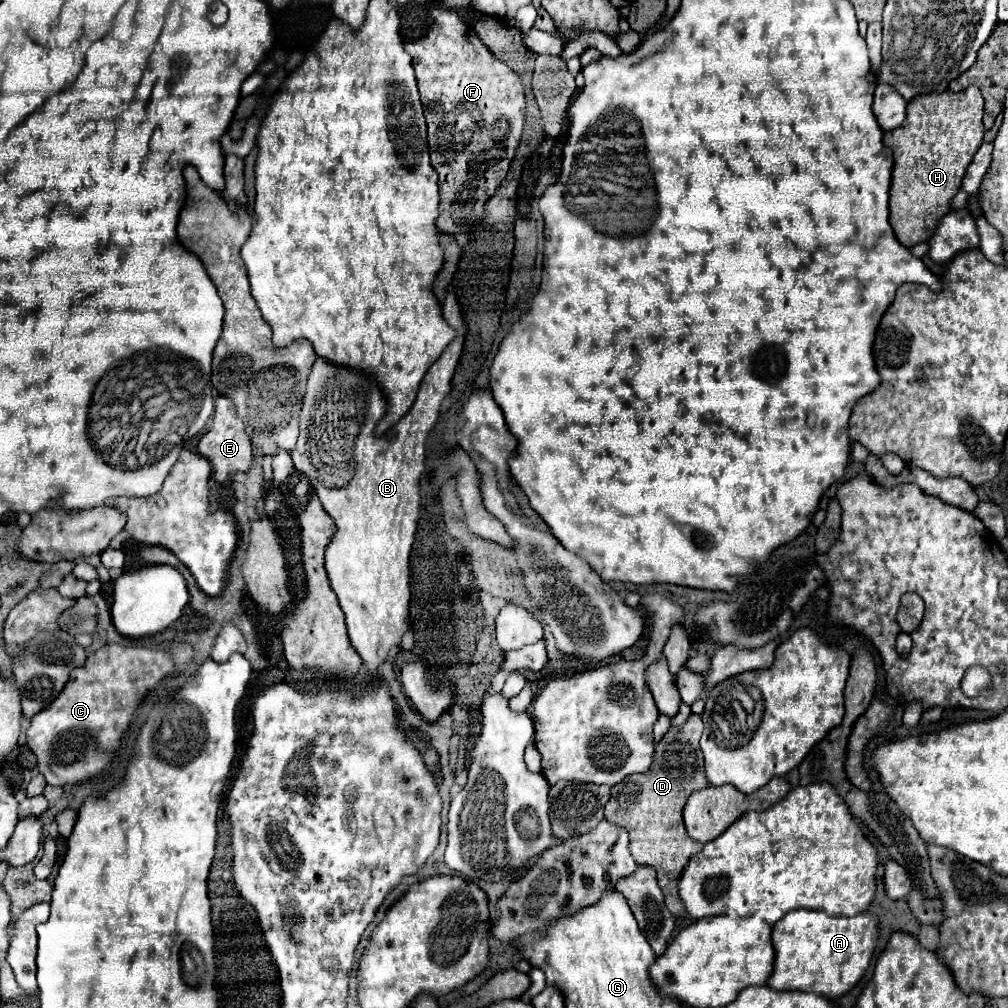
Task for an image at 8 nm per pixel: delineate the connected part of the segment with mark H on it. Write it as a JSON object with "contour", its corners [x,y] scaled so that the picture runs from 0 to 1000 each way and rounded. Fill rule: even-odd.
{"contour":[[[968,84],[952,92],[937,90],[931,94],[913,94],[901,102],[899,120],[881,132],[877,132],[877,144],[887,152],[887,172],[885,172],[885,188],[883,188],[883,223],[897,245],[907,245],[915,239],[921,239],[933,217],[942,211],[942,199],[954,186],[954,176],[958,174],[960,164],[964,162],[964,154],[972,148],[976,138],[976,98]]]}

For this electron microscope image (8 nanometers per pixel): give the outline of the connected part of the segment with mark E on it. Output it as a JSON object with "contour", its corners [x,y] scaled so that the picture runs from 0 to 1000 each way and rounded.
{"contour":[[[216,394],[214,396],[214,406],[212,406],[212,420],[206,430],[202,430],[196,438],[196,449],[202,451],[208,461],[210,461],[210,471],[216,479],[222,479],[230,475],[236,467],[246,467],[250,461],[250,441],[248,434],[242,428],[242,420],[236,416],[232,400],[226,394]]]}

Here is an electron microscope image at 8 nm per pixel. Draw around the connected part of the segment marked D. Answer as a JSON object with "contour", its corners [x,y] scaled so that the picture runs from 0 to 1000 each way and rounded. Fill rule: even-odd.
{"contour":[[[685,709],[683,715],[679,717],[679,721],[665,721],[663,727],[659,729],[659,733],[651,739],[647,761],[637,769],[623,769],[617,777],[609,779],[607,781],[607,791],[605,791],[605,795],[599,803],[599,811],[601,811],[603,816],[611,816],[625,826],[625,846],[627,846],[629,854],[633,858],[643,858],[653,866],[653,878],[659,884],[661,900],[665,902],[665,906],[669,910],[681,910],[679,898],[675,896],[675,888],[673,888],[673,872],[675,872],[683,852],[696,842],[696,838],[692,834],[685,832],[685,828],[681,826],[679,814],[677,814],[677,803],[679,803],[683,791],[688,785],[694,785],[694,783],[702,781],[702,775],[700,775],[700,769],[698,769],[696,745],[694,745],[694,739],[692,739],[694,729],[696,729],[694,709]]]}

